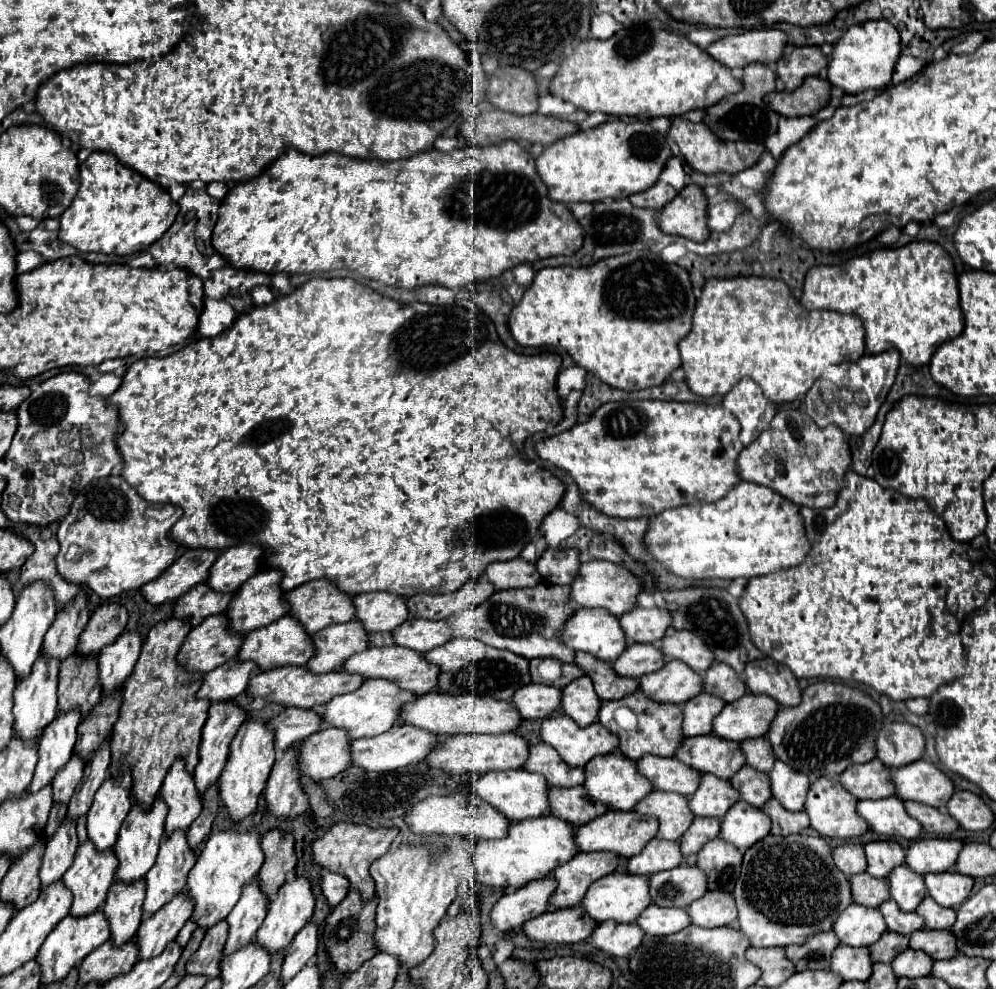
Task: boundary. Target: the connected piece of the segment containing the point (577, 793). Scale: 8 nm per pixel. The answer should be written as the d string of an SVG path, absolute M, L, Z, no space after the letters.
M583 786L577 788L551 788L549 790L551 816L557 816L569 824L583 826L593 818L607 812L607 806L599 802L589 802Z

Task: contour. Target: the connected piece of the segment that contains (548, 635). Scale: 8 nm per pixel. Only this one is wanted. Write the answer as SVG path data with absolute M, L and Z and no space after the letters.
M545 582L533 588L497 590L483 604L463 610L449 618L455 636L477 638L493 648L511 650L523 658L557 658L563 662L575 660L575 650L565 646L559 638L563 622L575 612L569 598L569 586L549 586Z

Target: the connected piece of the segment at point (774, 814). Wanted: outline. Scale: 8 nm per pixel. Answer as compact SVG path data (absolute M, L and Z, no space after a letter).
M771 798L763 810L771 816L773 824L781 828L781 834L783 836L789 836L789 834L797 834L797 832L803 832L807 826L809 826L809 818L807 818L807 812L801 810L801 812L789 812L789 810L783 810L783 806L779 804L779 800Z

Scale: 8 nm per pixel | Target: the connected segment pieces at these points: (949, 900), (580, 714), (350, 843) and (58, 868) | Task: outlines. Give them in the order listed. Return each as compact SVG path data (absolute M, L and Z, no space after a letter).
M943 872L943 874L927 874L925 886L929 896L947 908L957 908L965 902L965 898L971 894L975 880L967 878L959 872Z
M581 676L563 688L561 710L571 716L579 726L593 724L599 714L599 696L593 690L593 682L587 676Z
M339 822L339 824L333 824L321 838L313 842L313 856L315 856L315 862L321 864L323 868L337 874L345 874L351 882L351 888L359 890L363 900L371 900L375 896L375 880L369 874L369 866L373 860L381 858L389 850L397 832L399 832L397 828Z
M65 818L61 826L55 830L53 838L47 842L43 864L41 864L41 886L49 886L59 880L73 862L75 850L79 846L77 840L77 822Z

